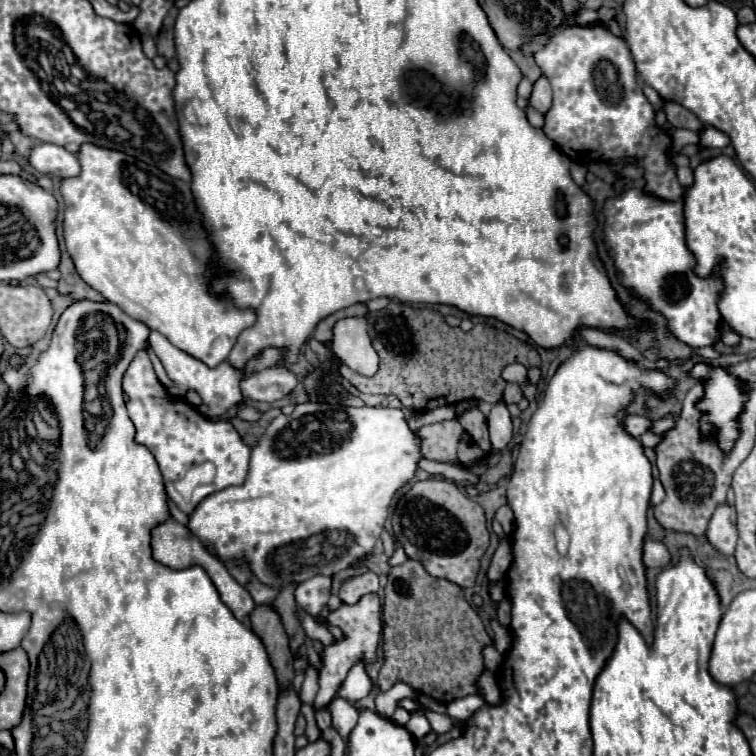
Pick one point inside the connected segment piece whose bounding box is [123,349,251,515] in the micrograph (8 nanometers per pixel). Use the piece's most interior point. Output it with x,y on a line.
179,437

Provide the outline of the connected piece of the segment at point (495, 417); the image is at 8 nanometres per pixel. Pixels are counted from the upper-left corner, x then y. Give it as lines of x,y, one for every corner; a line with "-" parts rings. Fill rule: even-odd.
503,401
495,403
489,417
487,417
487,425
489,425
489,437
491,437
491,445
495,453
501,453
507,443
513,437
513,425
511,425
511,417
509,411
505,407

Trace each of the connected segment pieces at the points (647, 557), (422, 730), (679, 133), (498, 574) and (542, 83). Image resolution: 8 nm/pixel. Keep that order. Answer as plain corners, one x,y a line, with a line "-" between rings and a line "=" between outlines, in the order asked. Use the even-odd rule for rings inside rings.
645,539
645,547
643,547
643,561
647,567
667,567
671,565
671,553
667,549
665,543
661,541
651,541
651,539
=
421,705
421,711
413,711
411,713
411,719
409,719
409,723
405,725
405,729
409,731
409,733
413,733
415,737
425,737
429,731
431,731
431,723
429,723
429,719
425,717
425,711
423,711
425,707
=
675,129
675,133
673,133
673,151
679,151
689,143
699,143
697,133
689,131
689,129
=
509,539
501,541
501,545
497,547
493,559
491,559
491,565
489,565
489,571
487,571
487,577
489,581
497,581
505,575
507,567
511,563
511,545
509,545
=
541,75
535,85
533,85
533,93
529,97
529,105
535,107
539,113
545,113
551,107
551,85
547,81
545,75

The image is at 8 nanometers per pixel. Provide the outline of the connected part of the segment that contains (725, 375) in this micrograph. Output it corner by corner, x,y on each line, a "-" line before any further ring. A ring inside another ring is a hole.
697,361
691,369
691,377
703,385
703,397
697,401
699,411
699,433
703,441
715,441
723,455
729,455
735,447
735,441
741,437
739,417
745,411
745,403
749,401
749,385
745,379
727,371
721,365
709,365
705,361

